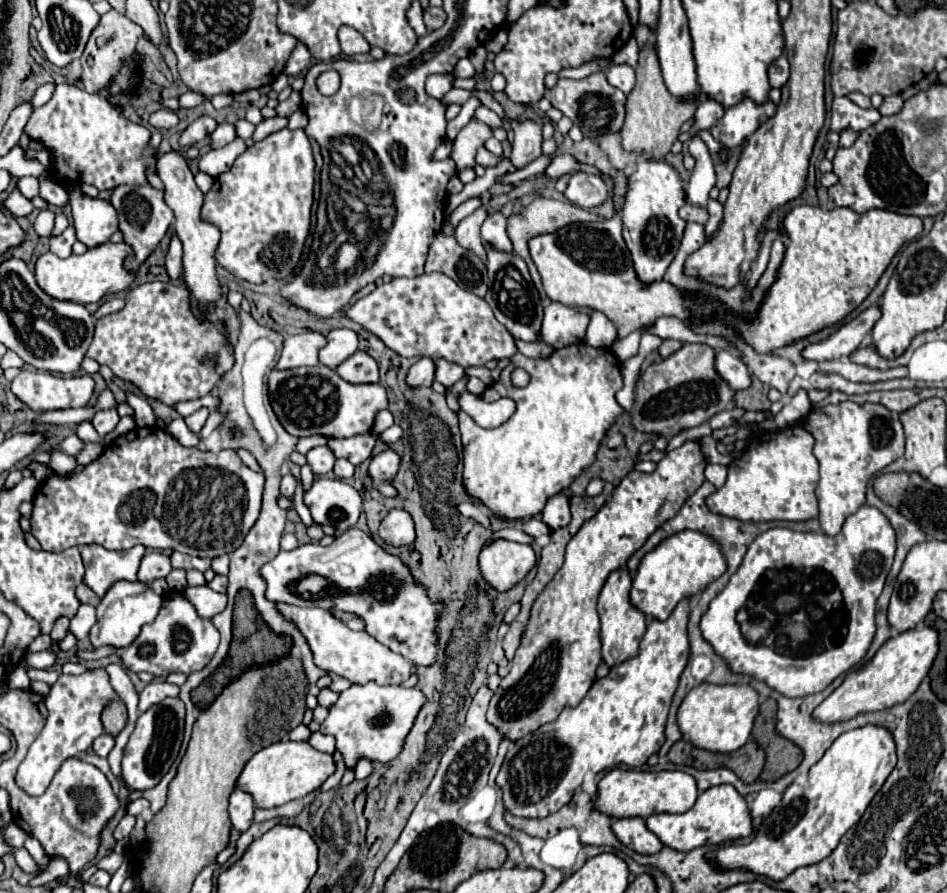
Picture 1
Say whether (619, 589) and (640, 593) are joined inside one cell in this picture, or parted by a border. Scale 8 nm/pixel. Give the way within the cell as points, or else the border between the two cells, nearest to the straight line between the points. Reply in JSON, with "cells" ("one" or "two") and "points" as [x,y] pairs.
{"cells":"two","points":[[632,581],[630,591],[631,602],[637,610],[646,614],[646,617],[649,618]]}

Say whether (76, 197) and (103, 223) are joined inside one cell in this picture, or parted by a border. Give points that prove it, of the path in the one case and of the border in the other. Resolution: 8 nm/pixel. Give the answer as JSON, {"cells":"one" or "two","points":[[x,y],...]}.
{"cells":"one","points":[[80,213]]}

